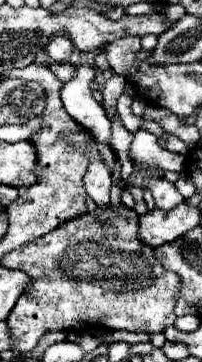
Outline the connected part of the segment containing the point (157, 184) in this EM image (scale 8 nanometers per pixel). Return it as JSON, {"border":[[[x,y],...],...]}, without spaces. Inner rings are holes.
{"border":[[[151,176],[147,188],[151,190],[153,198],[155,198],[155,206],[161,210],[171,210],[173,206],[181,204],[185,198],[179,194],[179,190],[175,188],[173,182],[161,178],[161,176]]]}

